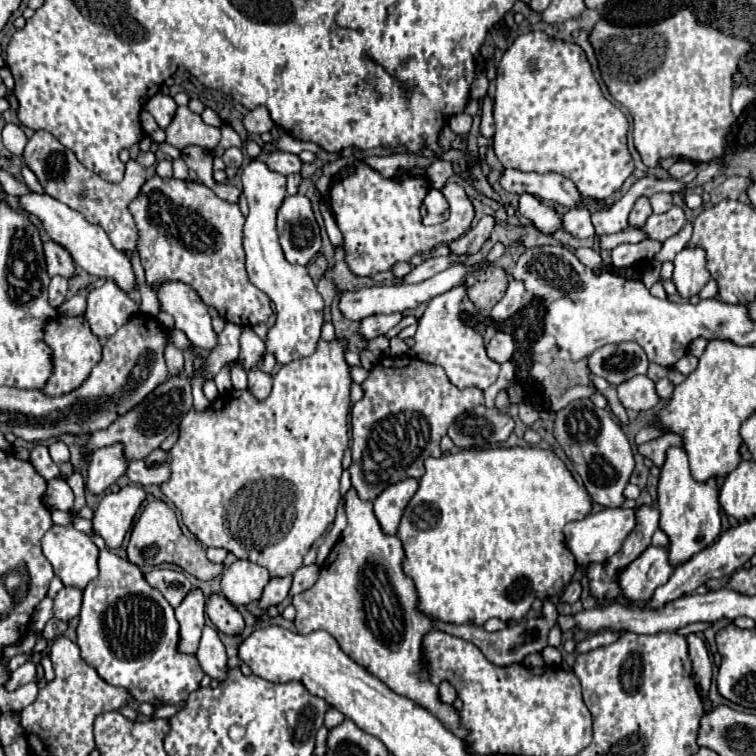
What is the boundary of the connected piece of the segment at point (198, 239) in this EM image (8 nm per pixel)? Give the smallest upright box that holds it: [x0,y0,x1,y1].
[129,174,273,326]

